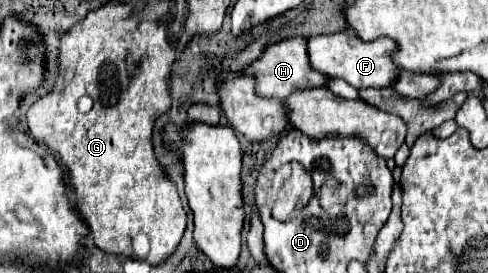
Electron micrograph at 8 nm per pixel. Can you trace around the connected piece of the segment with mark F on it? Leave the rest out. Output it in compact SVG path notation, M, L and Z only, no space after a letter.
M351 30L331 34L331 36L315 36L309 38L309 62L311 68L317 72L331 76L331 78L341 78L355 86L357 90L365 88L391 88L401 72L401 68L395 64L393 54L397 52L397 44L393 40L381 38L373 42L359 40Z

